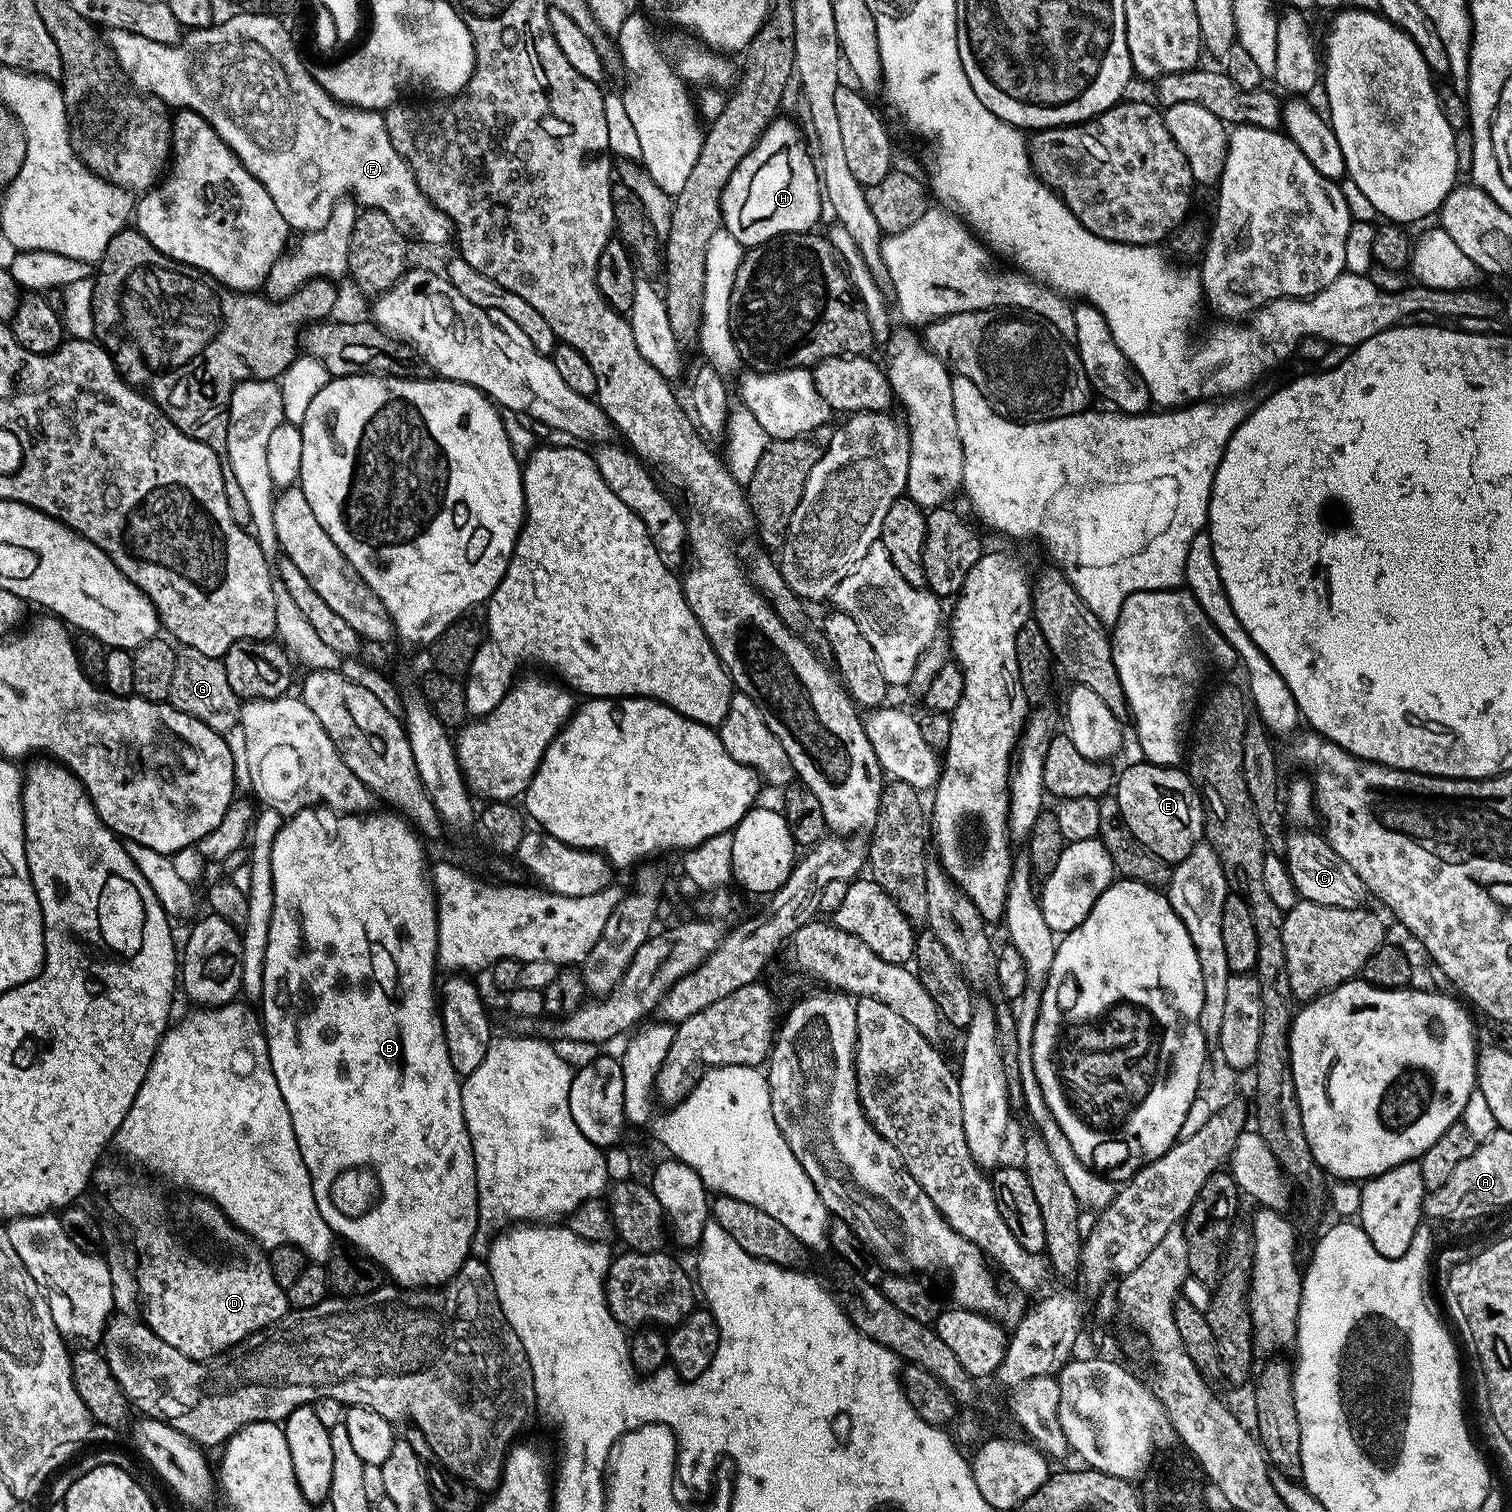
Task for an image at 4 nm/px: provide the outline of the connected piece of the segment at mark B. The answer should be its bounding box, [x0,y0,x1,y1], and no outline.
[262,808,478,1288]

